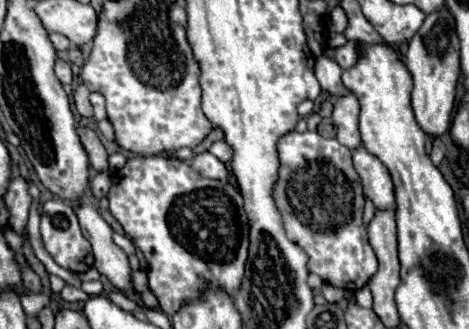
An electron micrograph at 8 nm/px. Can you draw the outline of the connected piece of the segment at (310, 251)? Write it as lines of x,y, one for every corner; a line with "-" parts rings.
306,130
302,134
290,132
282,136
278,140
278,154
280,154
280,172
278,172
278,184
274,188
274,198
278,210
282,212
288,238
304,248
304,252
310,258
308,270
318,274
326,284
352,292
360,290
376,274
378,260
368,242
366,228
362,224
362,212
366,200
360,176
352,166
352,152
346,146
342,146
336,138
328,140
322,138
318,132

